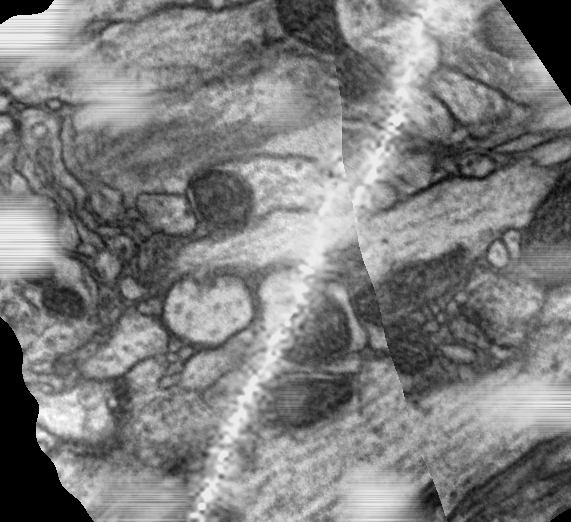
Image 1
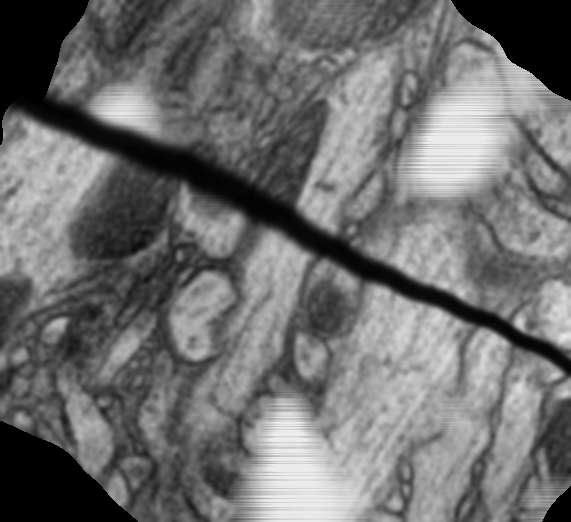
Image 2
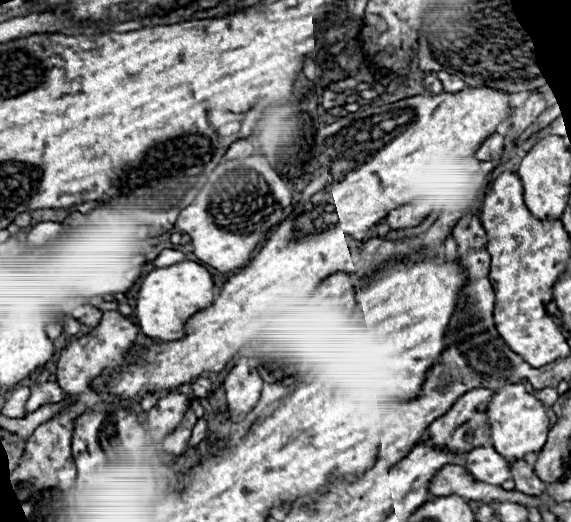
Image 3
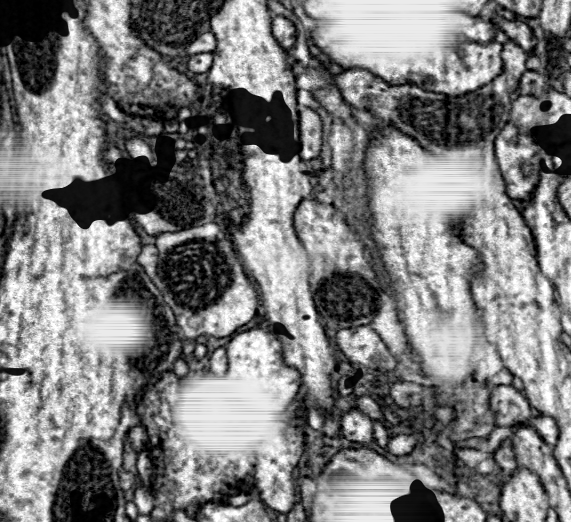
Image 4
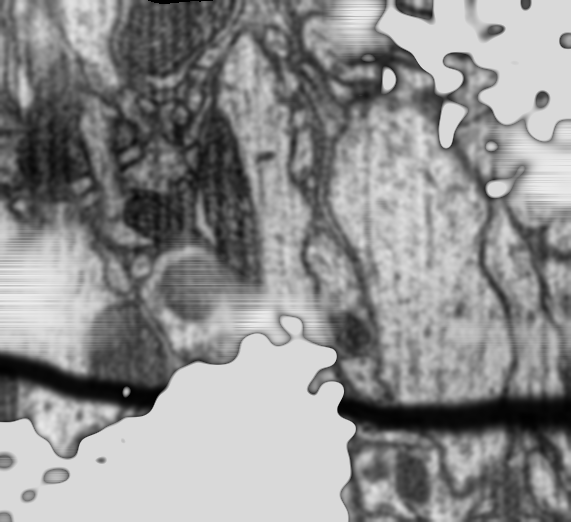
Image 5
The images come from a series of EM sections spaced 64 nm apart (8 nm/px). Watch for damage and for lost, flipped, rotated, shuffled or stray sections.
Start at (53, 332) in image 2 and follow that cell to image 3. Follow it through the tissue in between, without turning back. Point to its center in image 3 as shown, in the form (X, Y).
(43, 234)

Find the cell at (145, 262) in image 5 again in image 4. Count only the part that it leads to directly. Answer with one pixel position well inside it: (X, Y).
(148, 257)

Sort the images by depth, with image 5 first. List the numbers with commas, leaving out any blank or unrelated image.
5, 2, 3, 4, 1

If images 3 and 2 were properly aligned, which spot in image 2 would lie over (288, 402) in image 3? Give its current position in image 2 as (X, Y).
(356, 346)

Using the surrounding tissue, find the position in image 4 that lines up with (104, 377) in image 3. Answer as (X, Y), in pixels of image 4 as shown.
(302, 469)

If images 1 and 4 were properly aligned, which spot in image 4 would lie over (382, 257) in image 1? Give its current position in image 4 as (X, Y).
(261, 159)

